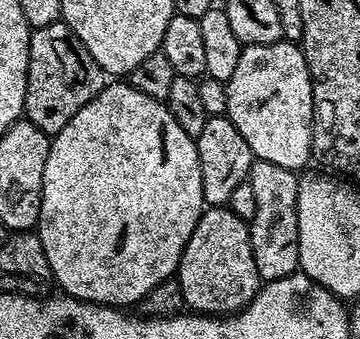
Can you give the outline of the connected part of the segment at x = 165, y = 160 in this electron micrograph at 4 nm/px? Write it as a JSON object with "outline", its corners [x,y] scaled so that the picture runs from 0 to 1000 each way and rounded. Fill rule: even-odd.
{"outline":[[[311,239],[289,254],[239,310],[228,310],[228,322],[217,322],[217,333],[206,333],[206,345],[194,345],[194,357],[186,369],[144,410],[144,437],[128,463],[128,510],[117,534],[117,593],[111,596],[106,690],[117,711],[117,735],[128,735],[128,770],[144,796],[144,820],[153,844],[158,850],[167,844],[164,855],[175,861],[175,867],[203,882],[225,882],[242,894],[275,894],[281,900],[344,912],[358,903],[353,894],[367,894],[367,900],[386,897],[389,882],[406,876],[406,864],[417,864],[417,853],[428,853],[428,841],[439,841],[453,823],[481,820],[481,814],[492,808],[517,711],[528,711],[528,687],[539,687],[539,664],[550,664],[556,631],[561,631],[569,617],[572,602],[567,596],[567,572],[561,569],[561,499],[550,475],[550,440],[544,437],[542,407],[522,398],[517,381],[506,381],[506,369],[494,369],[494,357],[483,357],[483,345],[469,333],[464,313],[458,313],[447,295],[431,292],[428,286],[406,286],[406,274],[383,274],[383,263],[372,263],[350,239]]]}

